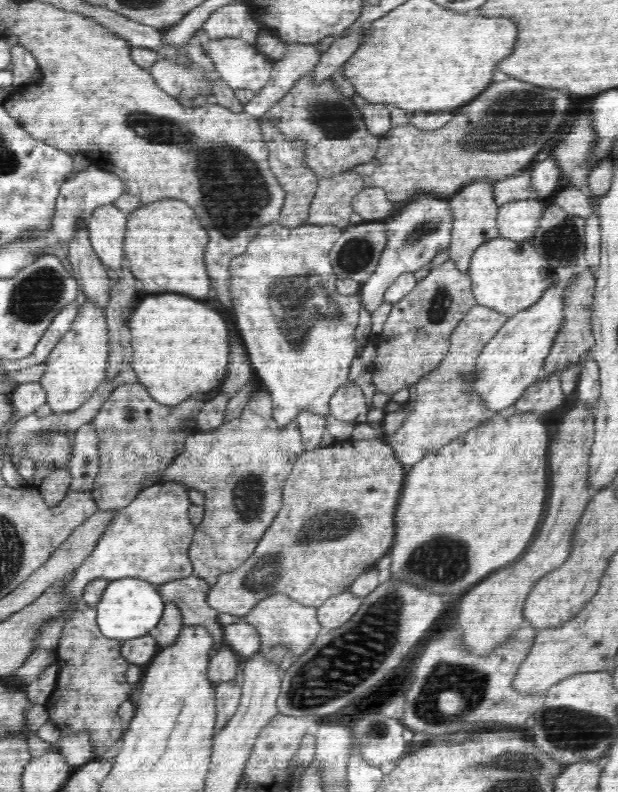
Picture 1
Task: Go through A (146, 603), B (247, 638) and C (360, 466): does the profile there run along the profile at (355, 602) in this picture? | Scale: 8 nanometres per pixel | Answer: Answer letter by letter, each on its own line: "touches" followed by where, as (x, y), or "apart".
A: apart
B: apart
C: touches (331, 595)

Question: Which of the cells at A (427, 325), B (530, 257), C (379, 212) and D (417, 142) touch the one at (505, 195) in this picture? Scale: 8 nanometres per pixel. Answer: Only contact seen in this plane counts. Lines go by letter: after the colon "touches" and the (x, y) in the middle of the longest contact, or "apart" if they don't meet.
A: apart
B: apart
C: apart
D: touches (511, 173)

